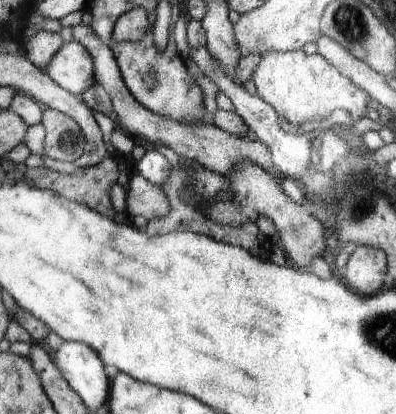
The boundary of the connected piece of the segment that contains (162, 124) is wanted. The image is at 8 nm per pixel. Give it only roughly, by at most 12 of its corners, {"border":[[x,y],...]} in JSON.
{"border":[[83,24],[73,41],[131,137],[165,145],[224,177],[241,161],[272,172],[257,138],[164,117],[137,102],[109,45]]}

